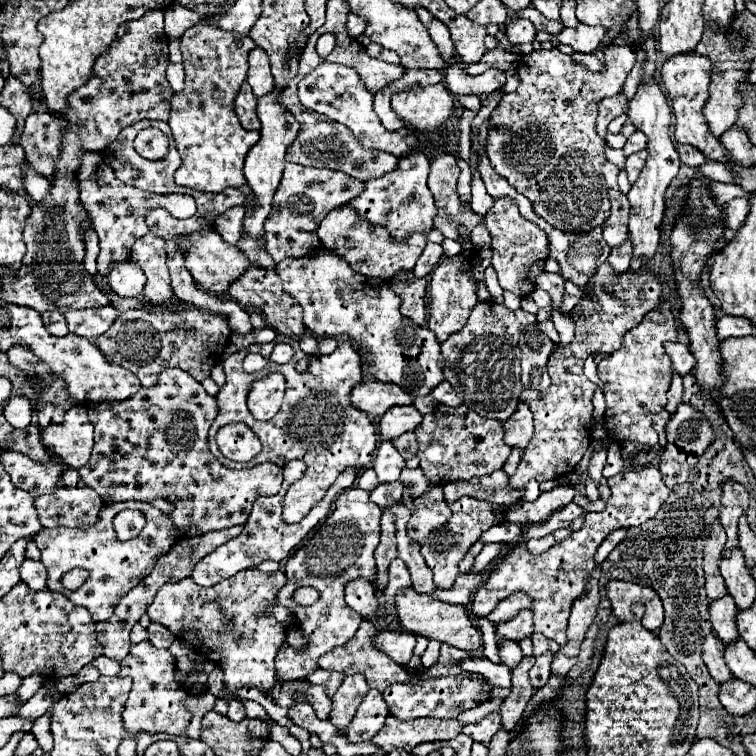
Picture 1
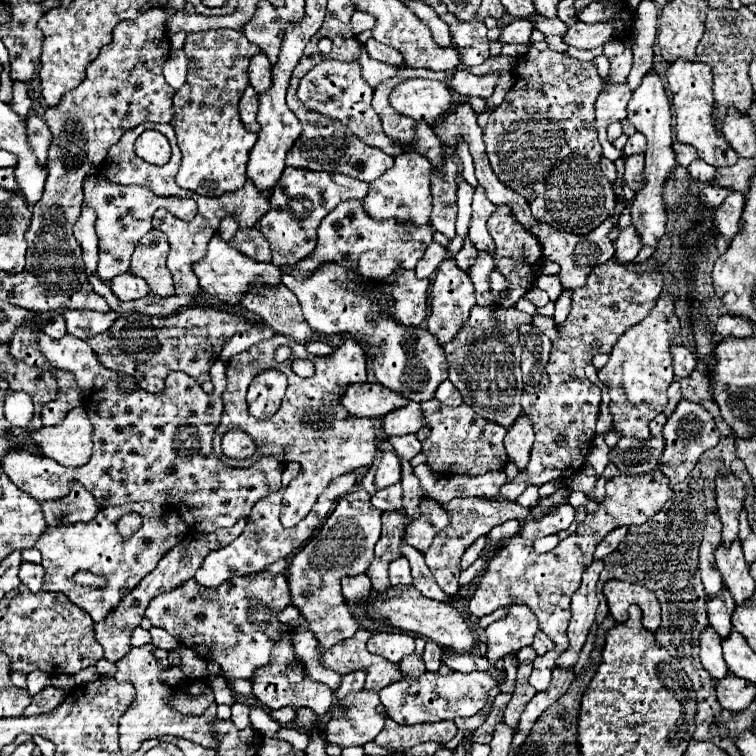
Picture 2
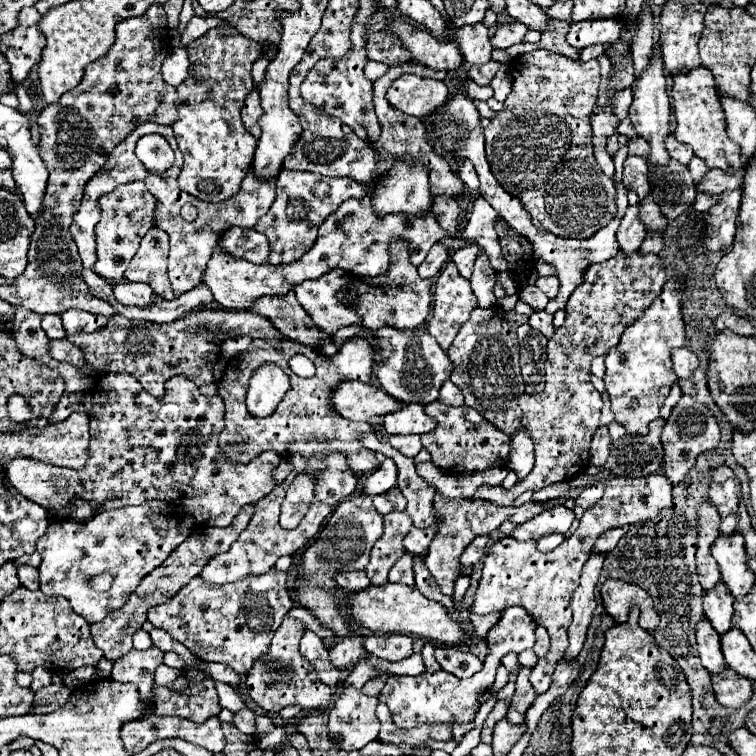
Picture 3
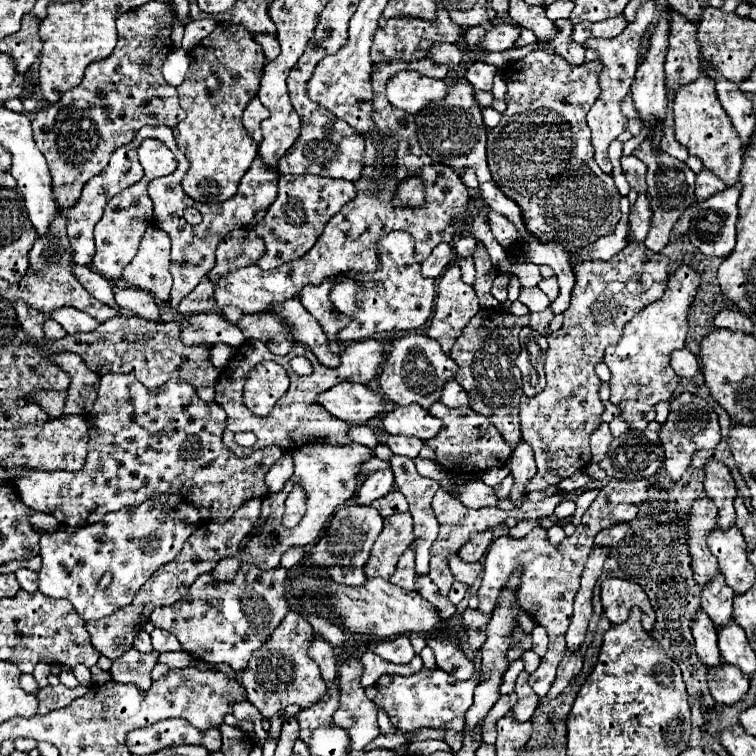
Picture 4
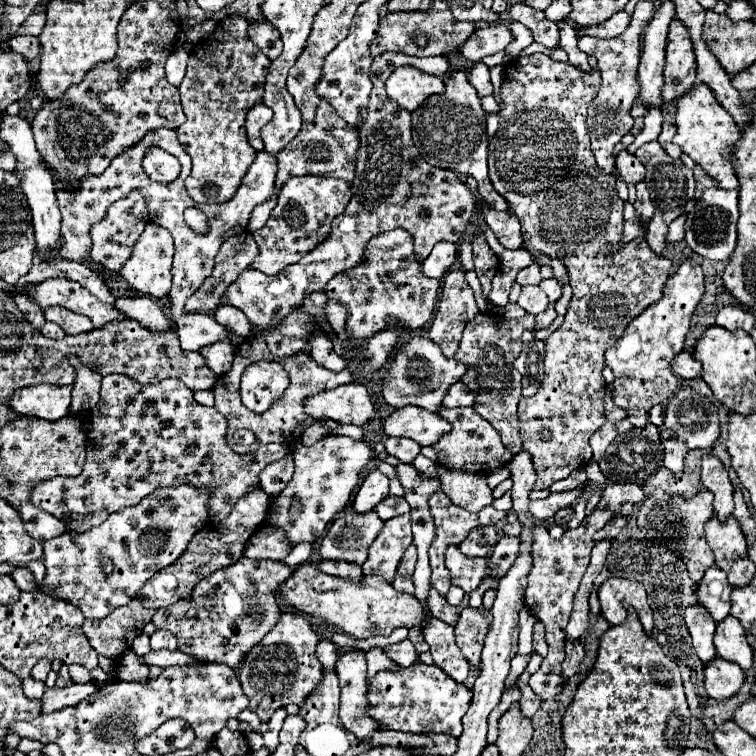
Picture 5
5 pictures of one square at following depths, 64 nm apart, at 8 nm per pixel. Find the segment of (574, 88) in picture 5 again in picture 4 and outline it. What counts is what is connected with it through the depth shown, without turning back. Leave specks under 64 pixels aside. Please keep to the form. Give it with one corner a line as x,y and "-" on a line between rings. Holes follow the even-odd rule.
542,50
530,52
526,58
512,62
504,68
504,76
506,76
506,112
502,114
502,120
496,128
488,130
488,168
492,172
492,180
496,180
496,186
504,192
504,196
508,196
510,200
514,200
520,206
520,214
522,220
526,222
528,232
532,232
532,236
538,236
538,240
556,240
556,244
564,244
570,252
576,252
578,248
586,248
588,244
594,244
600,236
608,236
608,232
612,232
612,228
616,228
618,220
622,218
620,212
620,194
614,186
612,176
604,174
600,170
600,166
594,162
594,152
592,152
592,144
590,144
590,128
586,126
586,114
588,108
592,108
592,104
596,102
600,88
598,88
598,74
600,74
600,62
586,62
582,66
572,66
568,64
562,56
558,54
548,54
-
644,244
630,246
630,256
620,256
620,272
616,272
616,278
594,278
602,274
600,264
600,260
574,258
572,270
576,274
576,284
572,302
564,312
564,326
548,336
548,352
544,360
546,388
538,396
523,395
520,400
522,440
534,448
538,466
538,474
528,482
528,492
558,484
588,466
588,438
602,424
604,412
604,404
598,396
602,380
596,376
594,366
602,362
608,346
618,344
626,322
630,322
642,308
656,302
666,290
670,260
664,254
648,252

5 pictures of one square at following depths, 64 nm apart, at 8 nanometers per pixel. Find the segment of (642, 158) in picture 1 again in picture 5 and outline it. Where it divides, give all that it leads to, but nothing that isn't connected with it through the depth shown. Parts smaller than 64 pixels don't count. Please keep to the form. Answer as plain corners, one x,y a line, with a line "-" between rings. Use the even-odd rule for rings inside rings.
622,150
618,154
618,158
616,158
616,174
626,184
638,184
640,180
644,180
646,168
644,168
644,164
634,154
628,154
626,150

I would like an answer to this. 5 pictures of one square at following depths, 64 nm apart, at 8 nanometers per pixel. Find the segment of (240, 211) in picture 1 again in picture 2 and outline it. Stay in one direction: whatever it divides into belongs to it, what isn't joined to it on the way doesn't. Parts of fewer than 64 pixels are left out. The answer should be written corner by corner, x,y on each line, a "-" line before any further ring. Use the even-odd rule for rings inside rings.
226,216
226,218
220,222
218,234
224,241
228,242
232,239
232,236
234,236
238,228
239,224
237,220
232,216

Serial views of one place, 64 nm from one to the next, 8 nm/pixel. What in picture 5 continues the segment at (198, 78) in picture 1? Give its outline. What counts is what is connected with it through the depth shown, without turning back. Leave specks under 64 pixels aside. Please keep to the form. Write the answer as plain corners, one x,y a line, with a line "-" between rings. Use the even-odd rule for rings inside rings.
240,14
226,16
226,26
218,26
216,32
196,44
190,50
186,76
178,86
182,96
182,108
186,122
178,128
178,140
192,156
192,174
186,178
186,190
194,202
226,202
230,200
250,164
256,158
256,150
246,138
246,112
262,102
264,80
270,60
248,38
248,20

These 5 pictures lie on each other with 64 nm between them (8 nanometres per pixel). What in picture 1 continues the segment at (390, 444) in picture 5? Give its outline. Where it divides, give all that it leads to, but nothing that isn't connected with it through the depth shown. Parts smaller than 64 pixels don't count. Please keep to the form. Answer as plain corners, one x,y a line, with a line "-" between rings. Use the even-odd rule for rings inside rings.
406,432
404,436
398,436
396,440
392,440
392,444
402,454
404,460
414,458
416,452
418,452
418,440
416,440
416,434
414,432

